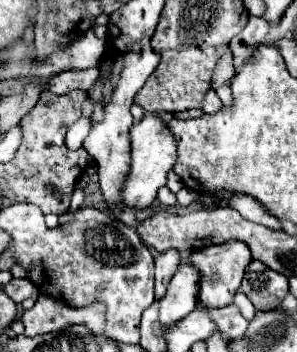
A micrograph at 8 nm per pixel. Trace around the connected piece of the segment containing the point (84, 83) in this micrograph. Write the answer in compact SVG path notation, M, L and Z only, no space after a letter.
M86 68L86 70L66 70L50 78L48 90L52 94L66 94L70 90L84 90L88 92L92 84L98 80L100 70L98 68Z

